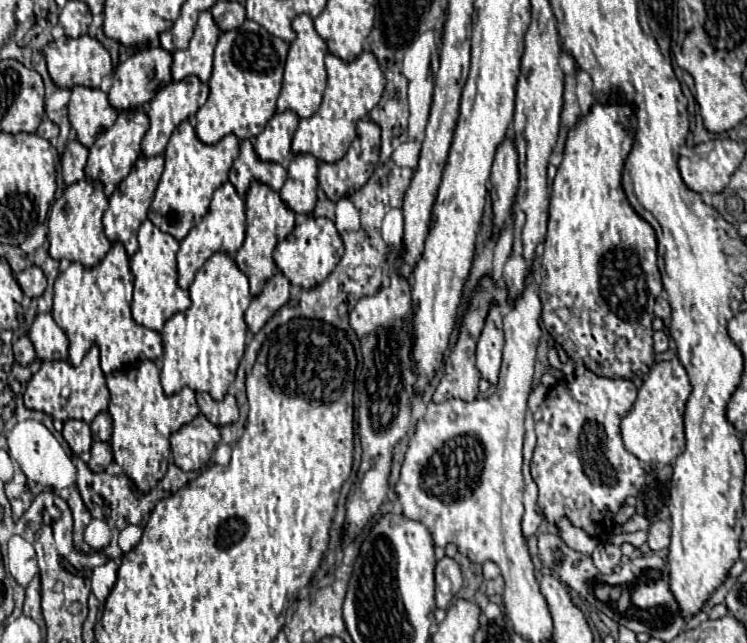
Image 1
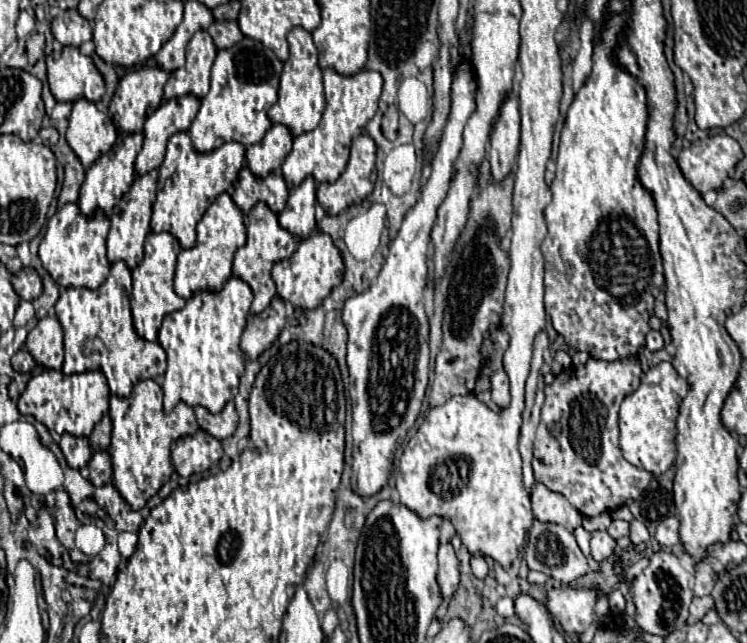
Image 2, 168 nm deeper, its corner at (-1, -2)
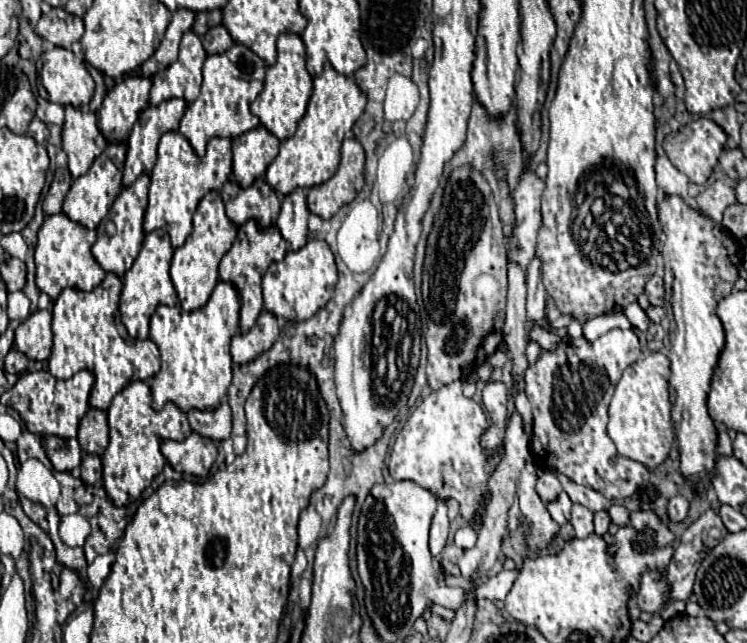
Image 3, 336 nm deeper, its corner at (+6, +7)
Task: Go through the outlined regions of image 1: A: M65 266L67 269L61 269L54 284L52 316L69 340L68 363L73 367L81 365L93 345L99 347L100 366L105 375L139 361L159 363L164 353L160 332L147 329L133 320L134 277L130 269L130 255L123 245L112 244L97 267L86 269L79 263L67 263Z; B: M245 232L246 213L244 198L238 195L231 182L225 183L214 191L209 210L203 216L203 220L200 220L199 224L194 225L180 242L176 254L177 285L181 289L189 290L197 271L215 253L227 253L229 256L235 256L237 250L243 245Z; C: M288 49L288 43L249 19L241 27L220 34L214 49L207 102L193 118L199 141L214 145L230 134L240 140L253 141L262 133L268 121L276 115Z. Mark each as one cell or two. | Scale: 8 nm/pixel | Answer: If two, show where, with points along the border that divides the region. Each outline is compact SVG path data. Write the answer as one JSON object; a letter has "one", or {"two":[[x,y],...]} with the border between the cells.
{"A":"one","B":"one","C":"one"}

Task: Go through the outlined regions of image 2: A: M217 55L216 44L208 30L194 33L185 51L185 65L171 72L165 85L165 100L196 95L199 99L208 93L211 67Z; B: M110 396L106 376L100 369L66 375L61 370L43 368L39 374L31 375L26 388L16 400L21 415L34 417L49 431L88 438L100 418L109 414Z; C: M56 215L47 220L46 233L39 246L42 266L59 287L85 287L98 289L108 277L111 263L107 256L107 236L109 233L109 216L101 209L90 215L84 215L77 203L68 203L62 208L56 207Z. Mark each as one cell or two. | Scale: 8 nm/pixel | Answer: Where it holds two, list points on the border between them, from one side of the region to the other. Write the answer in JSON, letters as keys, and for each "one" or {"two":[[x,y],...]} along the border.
{"A":"one","B":"one","C":"one"}

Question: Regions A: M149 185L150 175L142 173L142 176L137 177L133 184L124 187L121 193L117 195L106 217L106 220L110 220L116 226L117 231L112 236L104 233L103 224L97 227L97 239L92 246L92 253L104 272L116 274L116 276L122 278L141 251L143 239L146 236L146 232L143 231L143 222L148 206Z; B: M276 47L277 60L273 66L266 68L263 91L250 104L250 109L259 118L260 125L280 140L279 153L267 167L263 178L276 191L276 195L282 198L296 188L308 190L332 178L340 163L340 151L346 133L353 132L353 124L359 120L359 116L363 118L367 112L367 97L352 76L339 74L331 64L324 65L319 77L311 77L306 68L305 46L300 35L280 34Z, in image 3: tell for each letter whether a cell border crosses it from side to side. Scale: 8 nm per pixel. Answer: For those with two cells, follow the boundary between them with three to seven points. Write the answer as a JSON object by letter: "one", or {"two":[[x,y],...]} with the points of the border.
{"A":"one","B":{"two":[[314,77],[306,109],[296,124],[296,129],[291,136],[280,142]]}}

